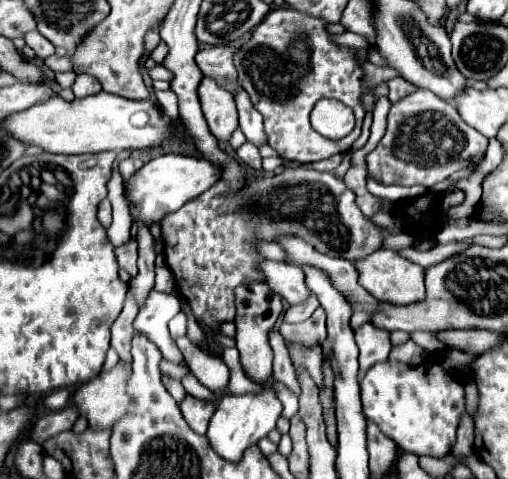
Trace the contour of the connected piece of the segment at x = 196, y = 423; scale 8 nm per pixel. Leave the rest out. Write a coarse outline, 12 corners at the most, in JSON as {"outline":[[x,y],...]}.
{"outline":[[192,396],[180,402],[184,420],[194,432],[206,434],[212,404]]}

